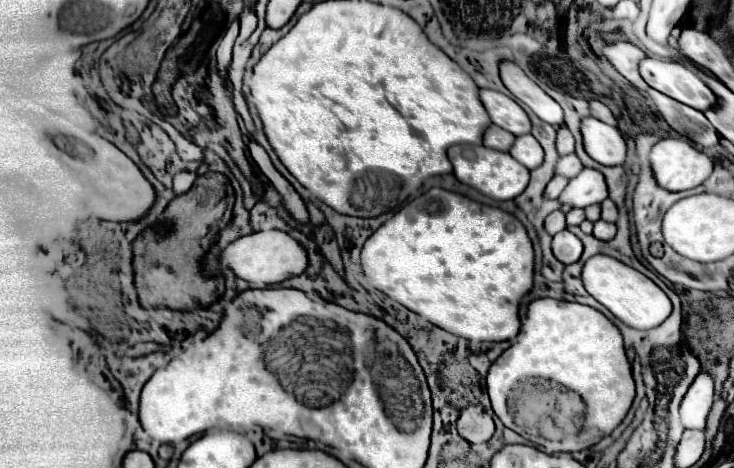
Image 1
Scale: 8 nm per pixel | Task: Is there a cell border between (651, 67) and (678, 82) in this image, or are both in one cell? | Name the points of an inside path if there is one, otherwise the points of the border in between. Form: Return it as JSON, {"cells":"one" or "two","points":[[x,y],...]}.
{"cells":"one","points":[[665,75]]}

